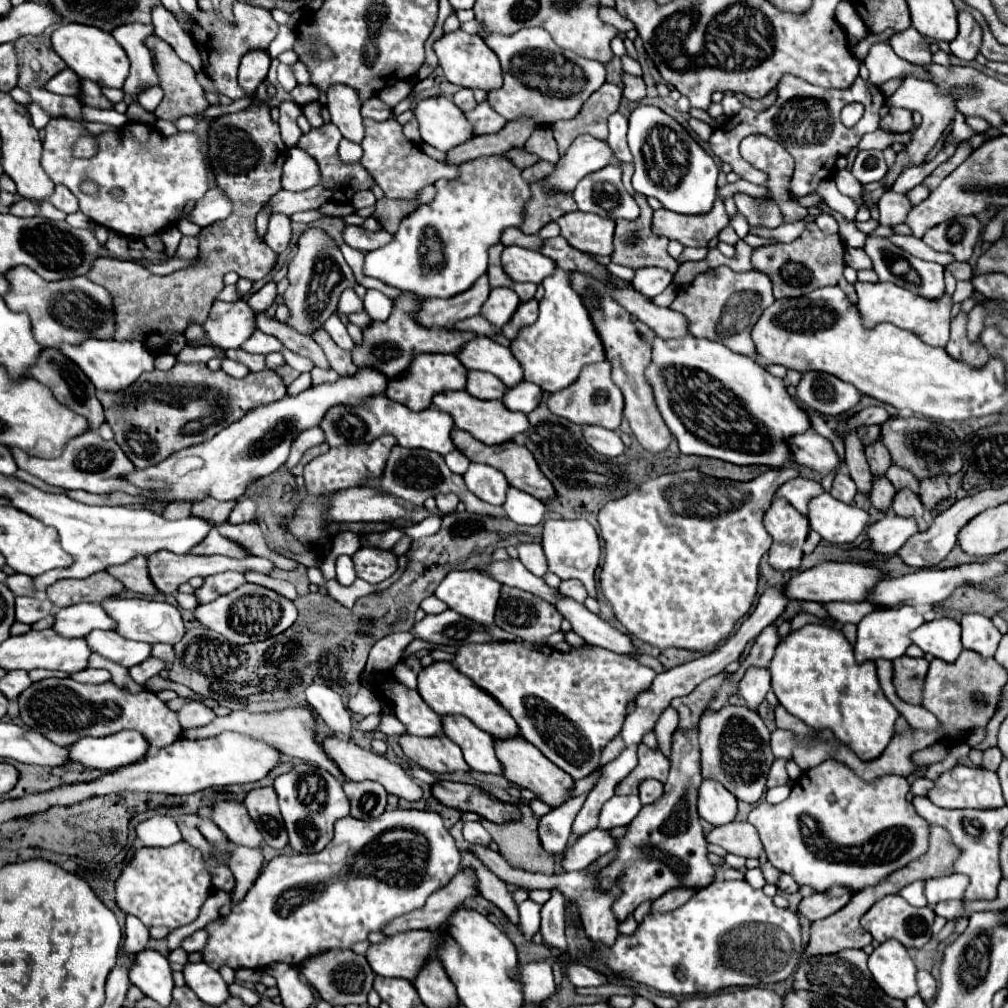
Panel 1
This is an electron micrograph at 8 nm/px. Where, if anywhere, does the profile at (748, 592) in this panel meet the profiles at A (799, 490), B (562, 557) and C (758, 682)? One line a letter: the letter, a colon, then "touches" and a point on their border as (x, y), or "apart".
A: touches (784, 483)
B: touches (602, 547)
C: apart

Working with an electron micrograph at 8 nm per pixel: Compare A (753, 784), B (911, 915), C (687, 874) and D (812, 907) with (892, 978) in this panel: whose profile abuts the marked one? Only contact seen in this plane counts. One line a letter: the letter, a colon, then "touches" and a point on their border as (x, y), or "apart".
A: apart
B: touches (897, 941)
C: apart
D: apart

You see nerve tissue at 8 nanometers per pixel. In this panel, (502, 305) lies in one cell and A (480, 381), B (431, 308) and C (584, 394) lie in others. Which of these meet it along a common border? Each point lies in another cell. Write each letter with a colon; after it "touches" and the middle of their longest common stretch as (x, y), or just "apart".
A: apart
B: touches (485, 300)
C: apart

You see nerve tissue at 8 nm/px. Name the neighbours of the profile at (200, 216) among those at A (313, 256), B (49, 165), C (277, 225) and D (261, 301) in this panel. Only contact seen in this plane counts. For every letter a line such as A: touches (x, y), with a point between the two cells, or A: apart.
A: apart
B: touches (203, 196)
C: apart
D: apart

